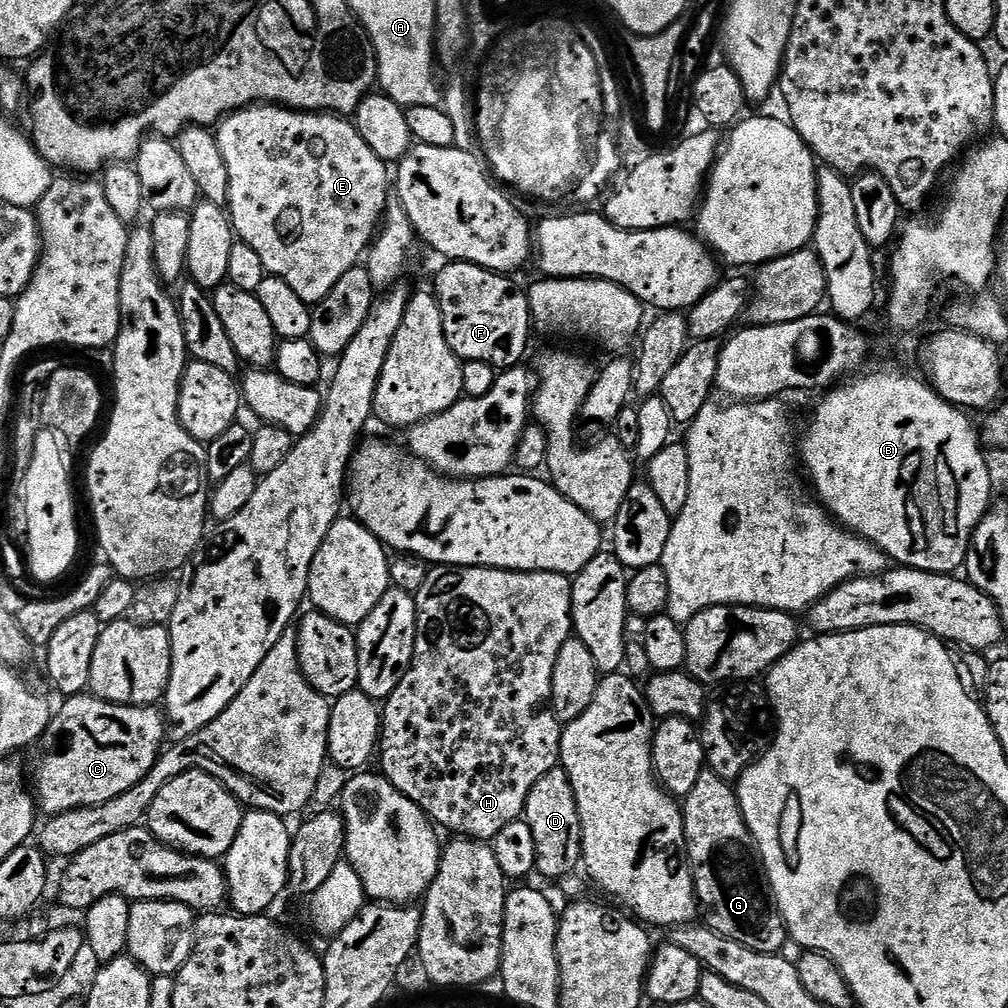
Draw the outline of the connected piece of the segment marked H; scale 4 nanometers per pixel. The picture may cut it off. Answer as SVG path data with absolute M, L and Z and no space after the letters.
M436 566L429 571L426 582L422 582L422 586L414 595L416 598L416 641L414 642L412 665L408 667L408 673L404 675L402 682L398 682L398 686L382 704L382 727L378 745L379 771L399 792L406 794L406 798L413 800L428 815L428 819L439 825L441 829L449 828L452 834L459 834L461 837L473 840L491 842L496 839L496 835L501 830L505 829L506 826L510 826L510 822L523 817L524 807L528 802L530 790L534 790L534 782L538 782L538 778L542 778L542 774L546 774L560 763L562 725L559 718L552 713L552 679L554 678L554 662L558 662L558 650L562 650L562 646L574 632L572 627L572 580L567 576L554 574L553 572L505 572L503 568L450 568L447 566Z

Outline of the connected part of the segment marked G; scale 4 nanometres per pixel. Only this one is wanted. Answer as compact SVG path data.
M705 770L698 774L694 790L690 790L690 794L683 797L682 807L688 862L692 866L696 899L703 923L720 936L742 942L742 946L750 946L750 950L758 950L762 954L780 953L782 946L790 939L788 927L784 924L776 899L770 895L764 859L760 857L760 849L756 847L752 831L746 826L746 818L740 809L740 799L736 797L735 787L729 781L718 778L718 774Z

